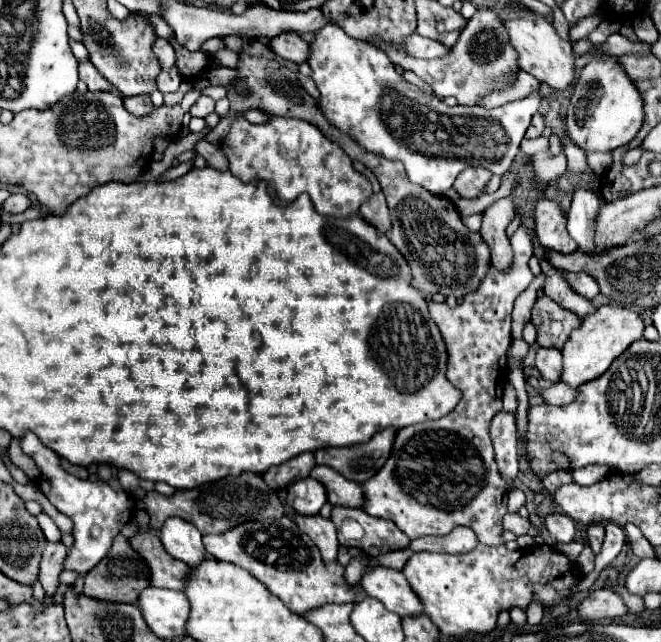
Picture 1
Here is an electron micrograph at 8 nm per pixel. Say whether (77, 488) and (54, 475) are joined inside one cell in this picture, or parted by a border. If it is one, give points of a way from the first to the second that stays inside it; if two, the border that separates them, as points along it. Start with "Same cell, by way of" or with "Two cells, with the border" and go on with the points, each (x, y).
Same cell, by way of (73, 491)

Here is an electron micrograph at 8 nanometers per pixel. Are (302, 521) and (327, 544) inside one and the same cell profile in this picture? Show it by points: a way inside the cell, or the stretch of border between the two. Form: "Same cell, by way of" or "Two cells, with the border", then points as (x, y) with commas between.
Same cell, by way of (326, 544)

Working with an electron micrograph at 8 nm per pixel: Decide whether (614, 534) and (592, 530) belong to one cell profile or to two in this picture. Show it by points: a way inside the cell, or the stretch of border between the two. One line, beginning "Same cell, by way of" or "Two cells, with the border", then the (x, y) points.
Two cells, with the border (596, 554), (600, 553), (600, 548), (603, 544), (605, 532), (603, 522)

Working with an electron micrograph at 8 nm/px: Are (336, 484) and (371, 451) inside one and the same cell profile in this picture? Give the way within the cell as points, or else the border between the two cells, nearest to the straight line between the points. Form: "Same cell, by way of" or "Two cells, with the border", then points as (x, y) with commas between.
Two cells, with the border (317, 465), (332, 467), (335, 471), (339, 471), (339, 473), (343, 475), (343, 477), (346, 477), (351, 481), (356, 481), (357, 483), (362, 484)

